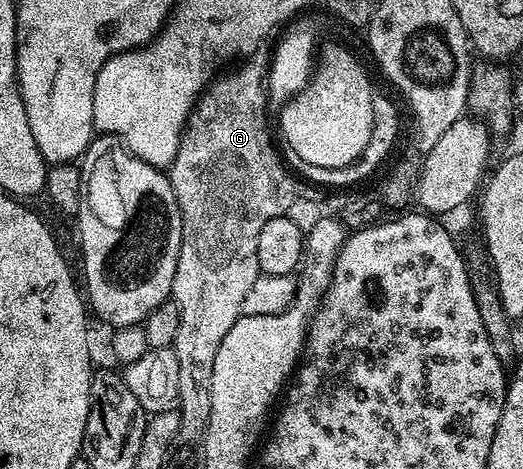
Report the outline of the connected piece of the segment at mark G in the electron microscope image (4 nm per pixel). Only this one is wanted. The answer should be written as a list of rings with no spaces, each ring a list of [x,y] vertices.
[[[260,50],[253,52],[243,63],[236,66],[241,66],[241,68],[233,67],[231,70],[228,70],[233,70],[233,72],[225,71],[219,78],[213,79],[212,83],[200,93],[200,99],[196,101],[196,107],[193,108],[188,116],[188,123],[185,124],[184,133],[180,136],[178,154],[174,158],[171,168],[167,169],[168,180],[172,184],[174,198],[178,202],[178,210],[182,214],[182,246],[178,250],[178,266],[174,270],[171,299],[175,300],[176,305],[180,308],[178,334],[176,335],[174,345],[179,367],[177,392],[178,411],[180,414],[179,439],[181,441],[184,440],[184,444],[188,448],[199,449],[203,445],[204,435],[210,422],[210,374],[214,374],[214,358],[218,354],[218,346],[222,346],[222,338],[226,338],[226,334],[230,331],[230,326],[234,326],[234,322],[238,322],[238,318],[242,314],[242,302],[255,280],[261,275],[261,270],[258,266],[258,234],[262,230],[262,226],[266,226],[266,222],[270,222],[270,218],[288,215],[291,203],[294,202],[298,195],[298,189],[296,189],[297,177],[295,175],[292,177],[288,173],[287,166],[280,161],[280,152],[276,149],[275,142],[272,141],[271,130],[268,129],[268,108],[270,109],[270,101],[266,87],[266,73],[269,69],[269,57],[265,54],[263,56],[262,53],[263,51]]]

